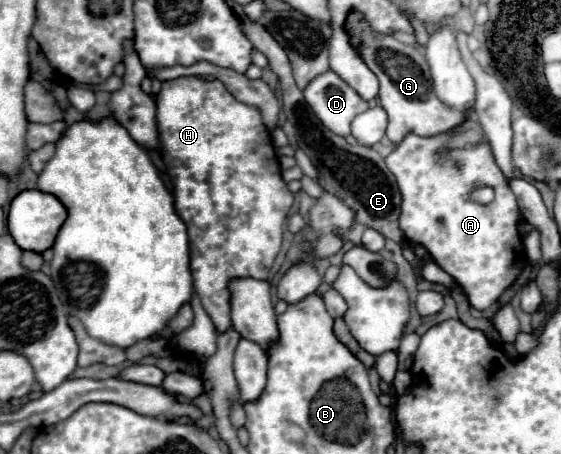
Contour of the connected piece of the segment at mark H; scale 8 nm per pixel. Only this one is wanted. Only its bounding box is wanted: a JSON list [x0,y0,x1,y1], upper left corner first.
[156,76,294,332]

